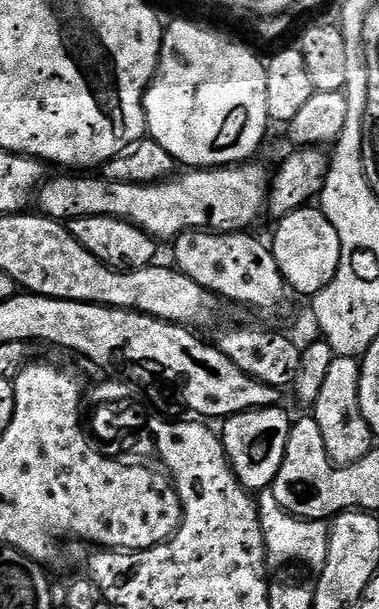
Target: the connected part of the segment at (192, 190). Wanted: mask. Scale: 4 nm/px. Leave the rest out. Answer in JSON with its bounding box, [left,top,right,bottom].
[35,164,270,240]

